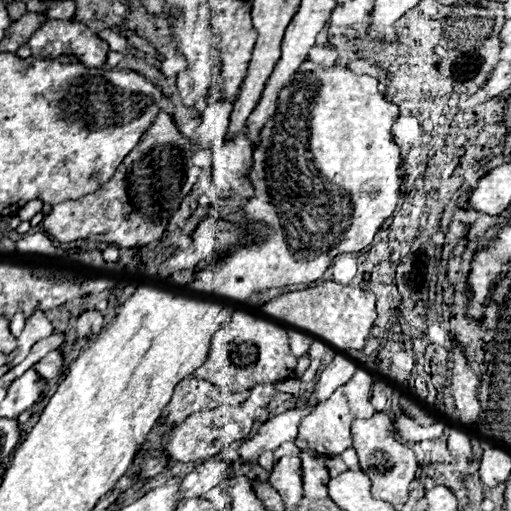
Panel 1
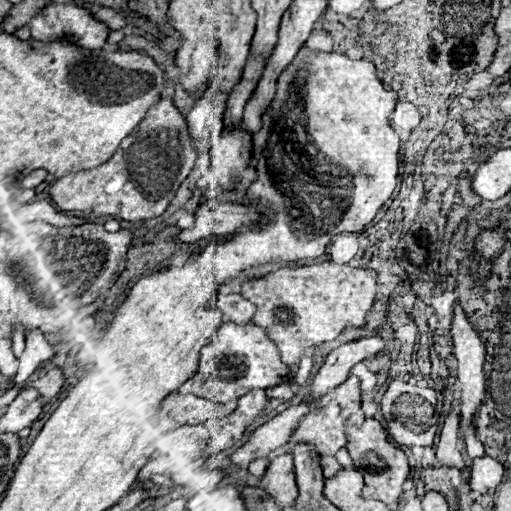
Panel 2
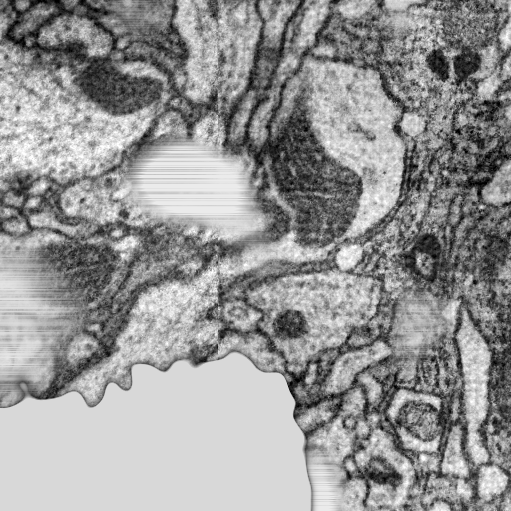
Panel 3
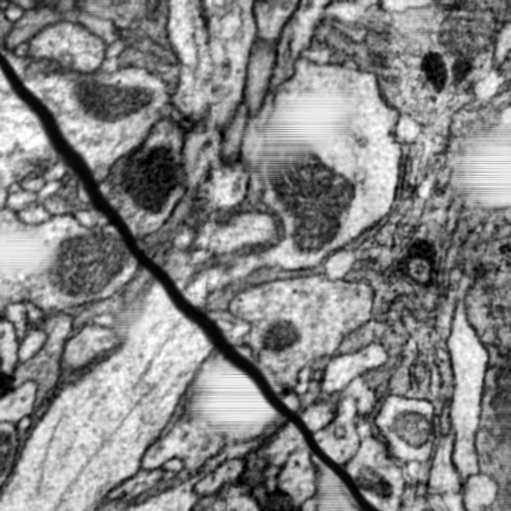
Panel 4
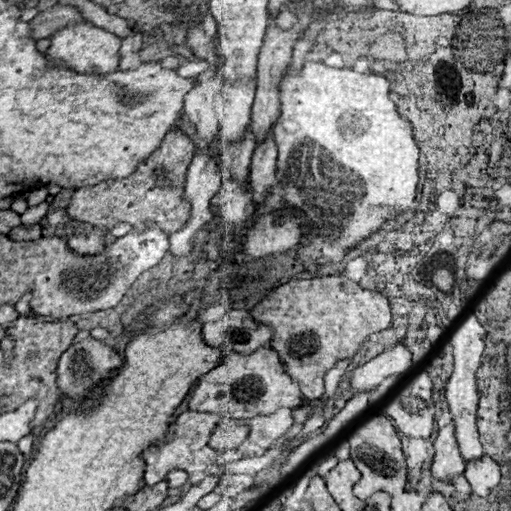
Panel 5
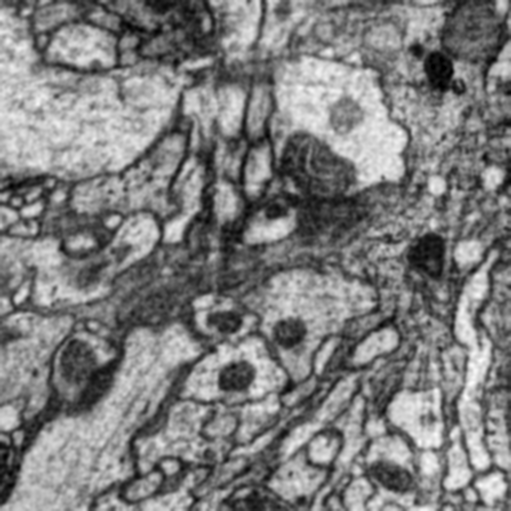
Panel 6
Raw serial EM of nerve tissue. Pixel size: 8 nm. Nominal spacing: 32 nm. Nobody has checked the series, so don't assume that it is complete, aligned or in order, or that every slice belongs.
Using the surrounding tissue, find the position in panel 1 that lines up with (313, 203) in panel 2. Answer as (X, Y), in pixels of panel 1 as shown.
(314, 223)

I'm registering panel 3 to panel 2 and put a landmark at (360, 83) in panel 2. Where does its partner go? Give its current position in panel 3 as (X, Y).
(365, 91)

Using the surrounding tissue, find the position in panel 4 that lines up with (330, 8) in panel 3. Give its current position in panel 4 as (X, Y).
(325, 12)

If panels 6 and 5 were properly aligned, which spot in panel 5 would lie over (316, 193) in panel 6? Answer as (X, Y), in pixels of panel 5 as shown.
(322, 201)

